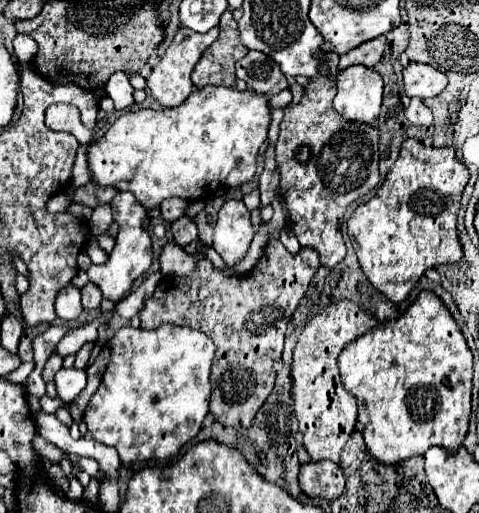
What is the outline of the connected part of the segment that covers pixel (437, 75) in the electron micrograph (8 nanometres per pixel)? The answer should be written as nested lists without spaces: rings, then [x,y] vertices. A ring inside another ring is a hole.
[[[410,63],[404,73],[404,91],[408,97],[418,97],[418,99],[428,99],[436,97],[444,91],[448,85],[448,77],[440,73],[438,69],[422,63]]]

